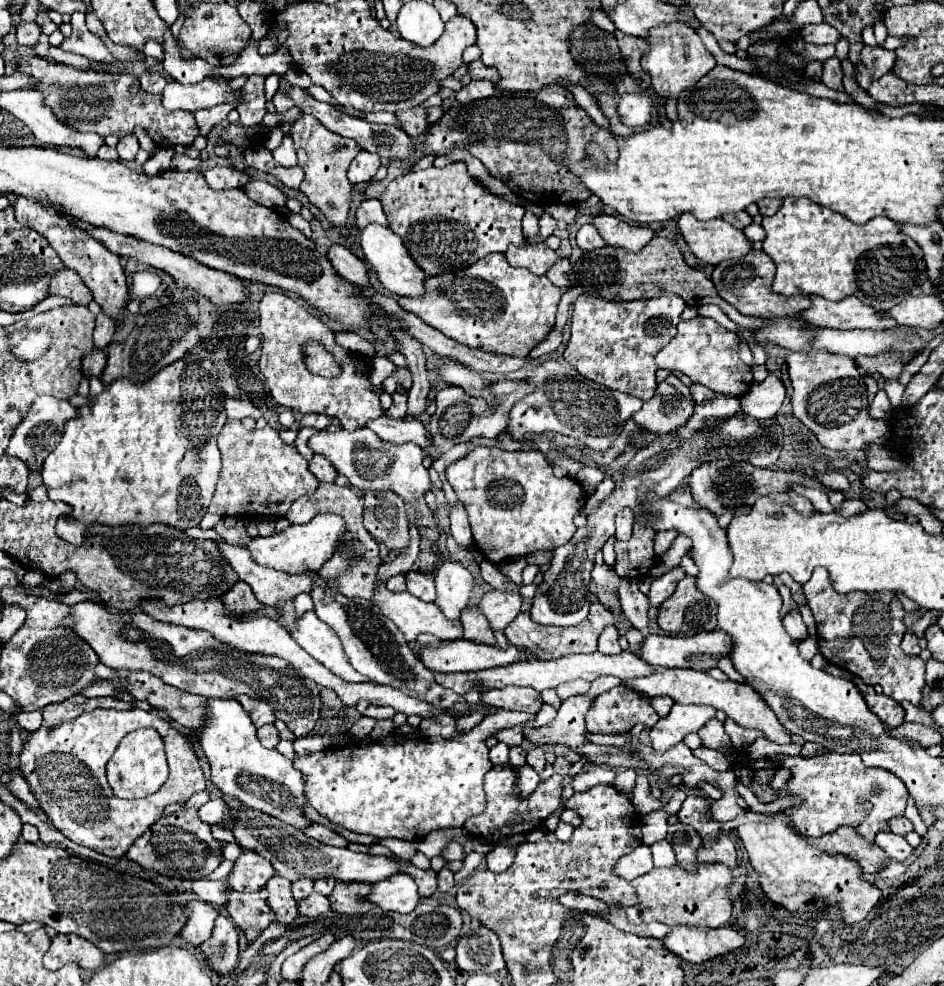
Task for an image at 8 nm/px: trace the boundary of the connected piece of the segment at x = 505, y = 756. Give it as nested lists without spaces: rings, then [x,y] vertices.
[[[499,742],[497,746],[493,746],[493,748],[489,750],[489,758],[491,758],[491,764],[493,764],[493,766],[497,766],[497,764],[507,764],[507,760],[509,760],[509,748],[507,748],[503,742]]]

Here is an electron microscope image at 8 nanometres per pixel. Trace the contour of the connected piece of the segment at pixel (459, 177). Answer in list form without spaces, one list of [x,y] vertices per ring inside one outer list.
[[[453,162],[441,170],[427,168],[403,174],[387,186],[379,200],[391,230],[401,236],[411,258],[429,276],[469,268],[487,254],[505,254],[509,244],[525,244],[521,232],[525,208],[491,194],[469,176],[465,162]]]

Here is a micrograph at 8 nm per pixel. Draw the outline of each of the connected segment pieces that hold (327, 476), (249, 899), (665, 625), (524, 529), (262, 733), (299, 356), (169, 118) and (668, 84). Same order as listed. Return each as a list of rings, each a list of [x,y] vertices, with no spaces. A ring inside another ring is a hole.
[[[315,454],[313,460],[309,462],[309,470],[319,482],[335,482],[337,478],[337,470],[329,464],[329,460],[325,460],[325,456]]]
[[[229,890],[227,912],[233,922],[243,930],[249,942],[257,940],[257,936],[273,922],[273,912],[267,906],[265,892],[235,892]]]
[[[687,576],[659,606],[657,624],[665,632],[681,636],[709,632],[717,628],[717,604],[699,592],[693,576]]]
[[[479,446],[467,458],[457,460],[447,468],[447,480],[467,508],[477,548],[489,562],[495,564],[515,556],[529,556],[537,550],[555,550],[557,546],[567,544],[577,530],[573,518],[585,506],[585,494],[579,482],[575,482],[569,476],[557,478],[553,474],[553,468],[547,464],[545,456],[539,450],[505,452],[501,448]]]
[[[267,724],[267,726],[261,726],[259,728],[259,740],[265,748],[275,748],[277,742],[279,742],[279,732],[273,724]]]
[[[273,292],[265,294],[259,304],[261,316],[261,360],[259,368],[261,374],[267,378],[269,392],[273,400],[281,406],[297,410],[301,414],[327,414],[339,418],[345,430],[363,428],[369,420],[379,418],[383,414],[379,396],[371,390],[371,382],[367,378],[367,360],[363,356],[351,354],[349,350],[341,348],[335,342],[335,336],[327,330],[323,322],[311,316],[303,306],[299,306],[293,298]],[[305,340],[319,340],[329,352],[333,352],[335,360],[341,364],[341,374],[337,378],[323,378],[315,376],[305,366],[303,356],[303,342]]]
[[[23,56],[19,60],[19,72],[25,76],[31,76],[35,80],[35,88],[43,92],[45,104],[53,108],[53,114],[63,122],[69,124],[71,128],[77,128],[77,132],[95,132],[99,136],[117,136],[123,138],[127,134],[133,134],[135,128],[143,128],[159,148],[173,148],[177,144],[181,146],[191,146],[193,140],[199,136],[199,128],[195,122],[195,116],[185,110],[165,110],[161,104],[161,94],[151,94],[145,92],[137,80],[137,76],[131,74],[121,74],[121,72],[95,72],[95,70],[77,70],[73,66],[49,62],[47,58],[41,56]]]
[[[681,22],[661,24],[649,32],[649,54],[641,60],[643,68],[651,74],[651,84],[659,96],[679,98],[679,94],[691,86],[695,86],[711,68],[715,66],[715,58],[703,46],[699,34]]]

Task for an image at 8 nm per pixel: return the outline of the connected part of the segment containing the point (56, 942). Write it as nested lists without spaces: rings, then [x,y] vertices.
[[[57,934],[43,958],[43,966],[57,970],[69,962],[85,970],[97,970],[105,964],[105,954],[89,940],[75,934]]]

